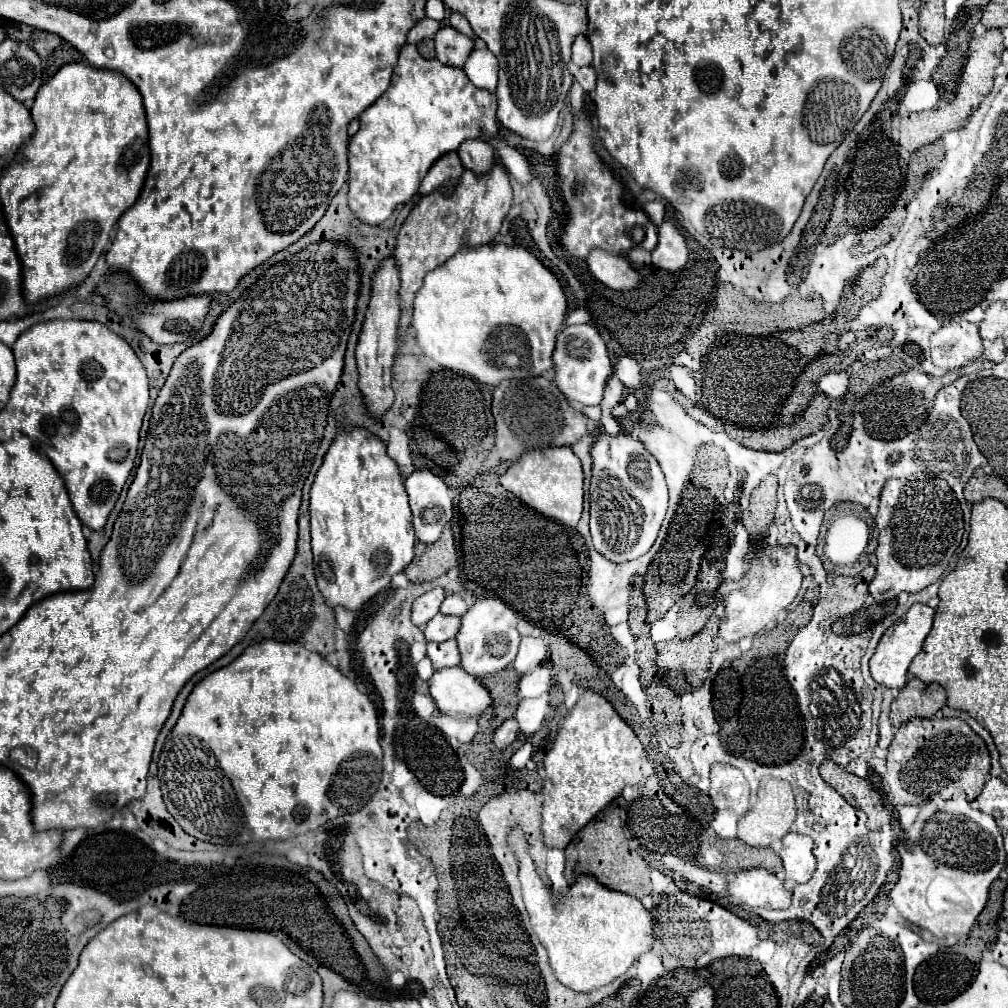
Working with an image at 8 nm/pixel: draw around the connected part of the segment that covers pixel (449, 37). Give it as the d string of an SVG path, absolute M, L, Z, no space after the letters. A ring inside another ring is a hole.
M442 26L434 36L434 46L436 46L436 58L442 64L460 68L466 62L468 54L472 52L474 42L468 36L454 30L452 26Z

